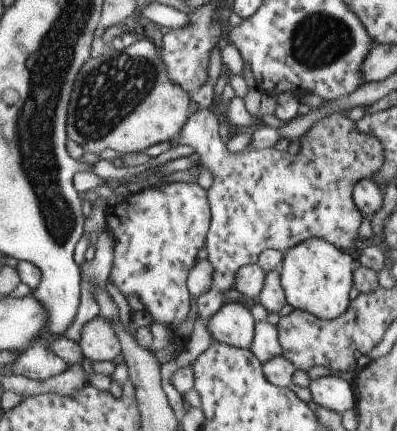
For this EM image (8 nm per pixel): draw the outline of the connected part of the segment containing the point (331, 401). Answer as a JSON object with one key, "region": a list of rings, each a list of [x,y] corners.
{"region":[[[339,375],[320,376],[310,380],[306,386],[311,394],[311,400],[331,412],[341,414],[354,408],[354,396],[350,384]]]}

